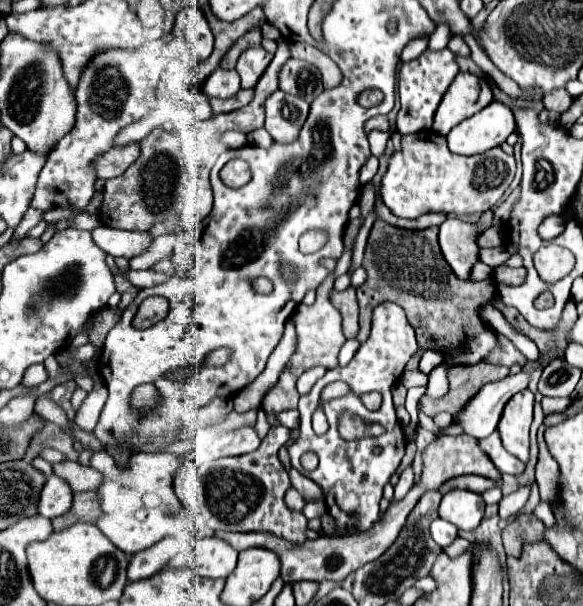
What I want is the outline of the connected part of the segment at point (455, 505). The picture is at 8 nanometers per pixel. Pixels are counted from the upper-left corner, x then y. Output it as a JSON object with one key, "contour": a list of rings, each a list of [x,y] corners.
{"contour":[[[452,490],[444,494],[440,518],[458,526],[458,530],[474,530],[484,516],[484,500],[470,490]]]}

